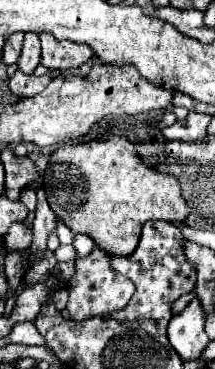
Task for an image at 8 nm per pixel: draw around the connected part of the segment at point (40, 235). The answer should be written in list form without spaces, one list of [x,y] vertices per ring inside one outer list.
[[[42,187],[36,189],[36,197],[38,197],[38,207],[34,211],[34,223],[32,223],[34,241],[32,241],[30,249],[34,253],[42,253],[42,251],[46,251],[48,233],[56,229],[56,215],[50,209],[50,205],[46,203],[46,195],[44,195],[44,189]]]

